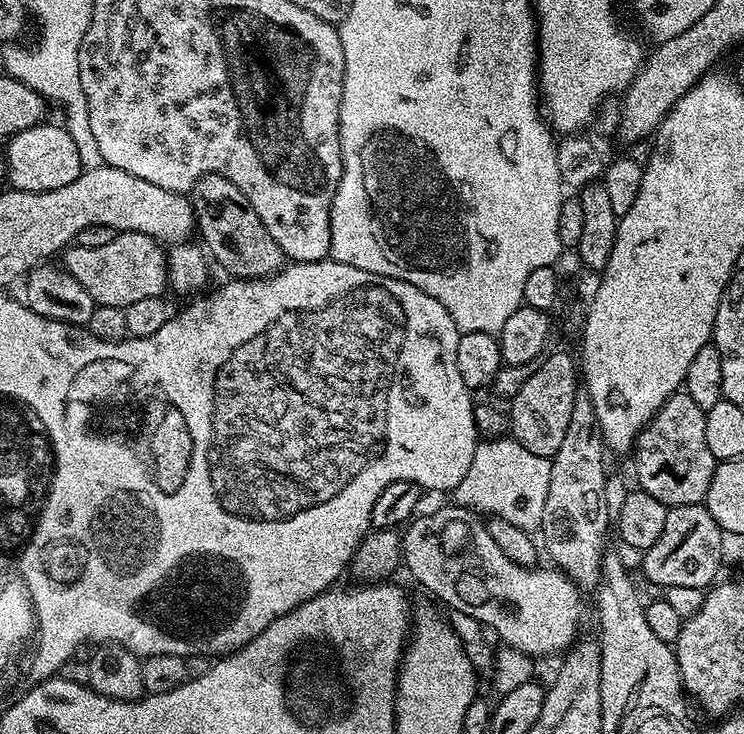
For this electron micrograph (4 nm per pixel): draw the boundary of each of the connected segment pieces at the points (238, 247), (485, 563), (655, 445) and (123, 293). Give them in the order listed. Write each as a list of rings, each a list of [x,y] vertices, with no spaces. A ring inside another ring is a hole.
[[[206,174],[198,178],[198,182],[190,193],[194,228],[206,249],[207,255],[216,260],[232,278],[242,280],[263,280],[265,276],[275,276],[285,267],[284,252],[270,238],[266,226],[262,226],[262,218],[254,214],[254,206],[246,202],[246,194],[230,182],[230,178],[222,178],[222,174]]]
[[[451,506],[437,512],[417,515],[403,529],[403,567],[425,588],[433,592],[452,612],[461,612],[484,625],[489,633],[496,632],[501,645],[525,652],[527,656],[556,656],[568,651],[576,643],[580,632],[580,619],[584,616],[581,589],[565,572],[555,567],[528,567],[511,561],[487,532],[485,521],[471,508]]]
[[[681,390],[674,393],[667,402],[656,411],[652,416],[651,422],[645,426],[642,431],[636,435],[634,441],[634,453],[636,452],[636,480],[635,482],[638,485],[638,488],[642,491],[645,491],[646,494],[653,495],[658,502],[677,508],[683,504],[703,504],[704,495],[708,492],[708,487],[710,486],[710,478],[714,474],[716,469],[717,460],[714,458],[714,454],[710,454],[710,446],[706,446],[706,418],[704,417],[705,409],[698,406],[698,402],[694,402],[694,398],[690,398],[688,393]]]
[[[117,232],[114,242],[107,246],[69,246],[63,249],[63,256],[64,271],[94,298],[96,305],[125,309],[130,302],[164,296],[170,284],[165,245],[141,232]]]

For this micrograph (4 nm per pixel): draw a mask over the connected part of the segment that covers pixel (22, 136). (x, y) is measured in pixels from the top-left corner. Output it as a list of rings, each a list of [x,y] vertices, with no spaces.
[[[41,122],[30,126],[30,130],[16,132],[7,141],[8,180],[13,189],[22,192],[58,190],[58,186],[70,186],[70,182],[80,176],[82,169],[74,138],[70,138],[67,127],[48,123]]]

